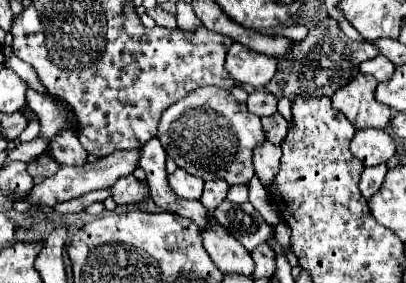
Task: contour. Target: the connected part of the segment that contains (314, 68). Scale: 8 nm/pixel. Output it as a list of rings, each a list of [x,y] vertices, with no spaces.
[[[324,19],[314,29],[310,29],[304,43],[294,43],[290,49],[290,61],[278,59],[278,71],[272,77],[272,81],[266,85],[266,89],[276,97],[288,97],[294,101],[296,95],[304,97],[332,97],[334,91],[338,91],[342,85],[352,81],[354,75],[358,75],[358,65],[362,61],[374,59],[380,51],[372,43],[358,43],[350,41],[340,25],[336,25],[336,19]]]

